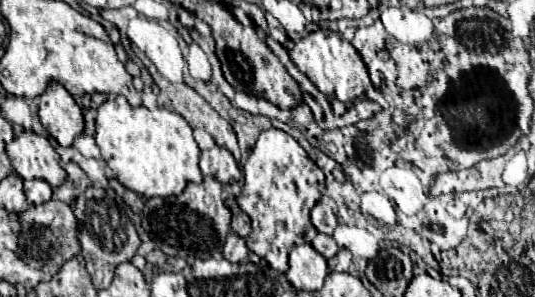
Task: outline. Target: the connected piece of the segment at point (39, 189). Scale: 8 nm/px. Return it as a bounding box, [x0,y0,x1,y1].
[25,180,53,204]

